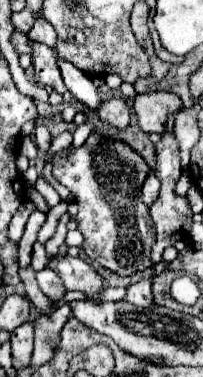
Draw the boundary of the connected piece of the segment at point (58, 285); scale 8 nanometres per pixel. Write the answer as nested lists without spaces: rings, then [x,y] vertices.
[[[46,268],[46,270],[36,272],[36,280],[38,280],[40,290],[42,290],[54,304],[64,300],[64,296],[66,296],[68,290],[64,290],[64,284],[60,282],[60,276],[56,276],[52,270]]]

